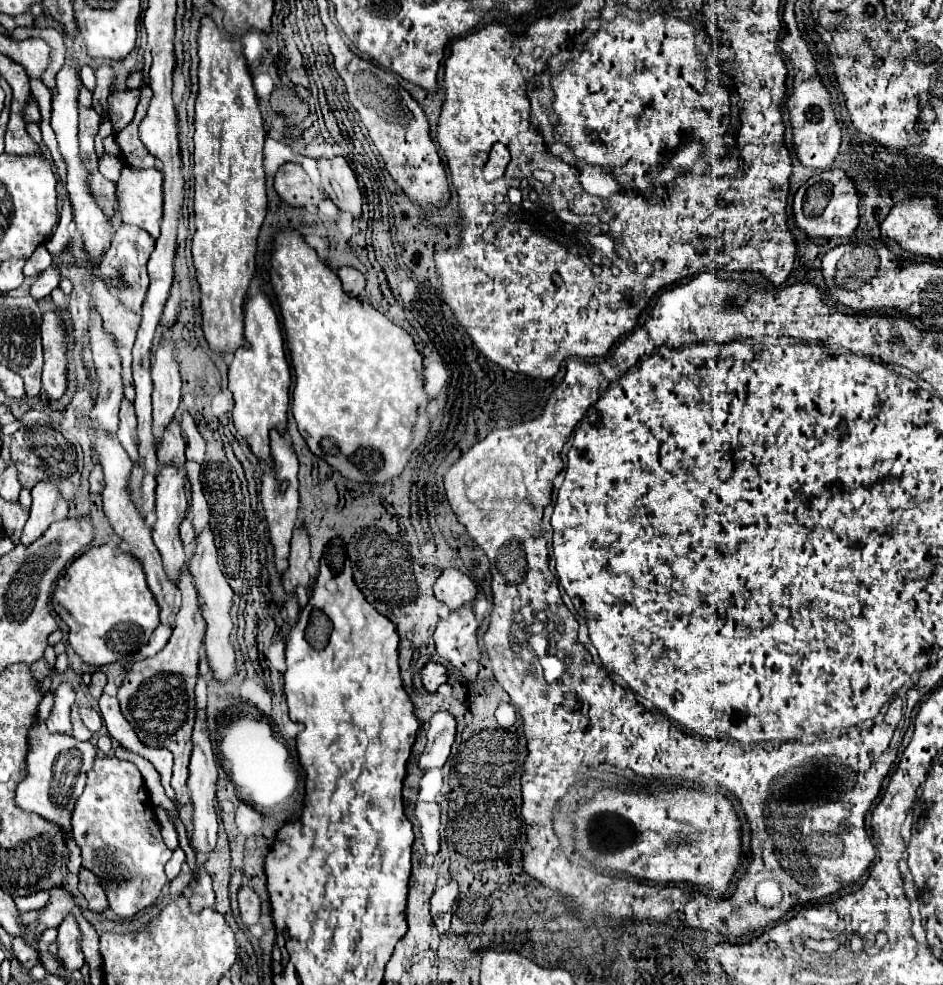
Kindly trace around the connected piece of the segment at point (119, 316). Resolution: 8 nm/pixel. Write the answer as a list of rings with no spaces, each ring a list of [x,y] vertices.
[[[89,277],[91,295],[97,301],[97,311],[103,317],[103,327],[107,333],[113,333],[119,343],[121,363],[123,363],[123,381],[125,381],[125,399],[135,401],[133,377],[131,377],[131,349],[135,341],[135,329],[139,327],[139,315],[133,311],[125,311],[125,307],[117,301],[117,297],[107,289],[107,285],[99,277]]]

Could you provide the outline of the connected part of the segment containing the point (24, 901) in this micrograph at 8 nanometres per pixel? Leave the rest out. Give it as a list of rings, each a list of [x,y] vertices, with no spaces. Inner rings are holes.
[[[49,892],[33,893],[27,897],[13,897],[17,908],[21,912],[28,912],[43,908],[50,900]]]

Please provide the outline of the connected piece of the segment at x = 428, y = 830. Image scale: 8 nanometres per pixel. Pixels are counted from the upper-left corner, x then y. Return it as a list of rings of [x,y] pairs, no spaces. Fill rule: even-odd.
[[[431,801],[431,803],[417,803],[415,815],[421,825],[421,835],[423,835],[423,845],[425,851],[435,855],[439,851],[441,839],[439,839],[439,825],[441,825],[441,807]]]

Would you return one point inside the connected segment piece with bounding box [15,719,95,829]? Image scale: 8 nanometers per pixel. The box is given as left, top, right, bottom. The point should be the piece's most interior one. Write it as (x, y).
(56, 765)

